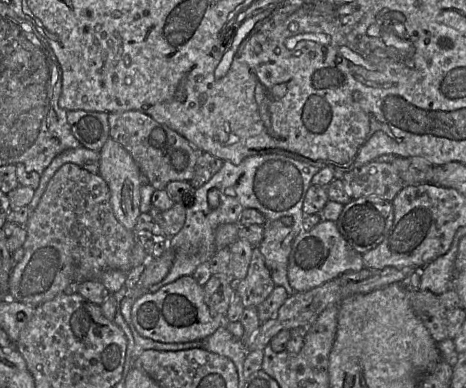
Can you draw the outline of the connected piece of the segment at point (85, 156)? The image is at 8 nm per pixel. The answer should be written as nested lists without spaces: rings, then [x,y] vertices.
[[[83,146],[74,149],[68,149],[57,155],[48,167],[40,175],[40,182],[34,191],[34,196],[30,202],[31,212],[37,207],[49,180],[54,173],[65,163],[73,163],[89,171],[92,174],[99,173],[100,154],[98,151],[87,149]]]

